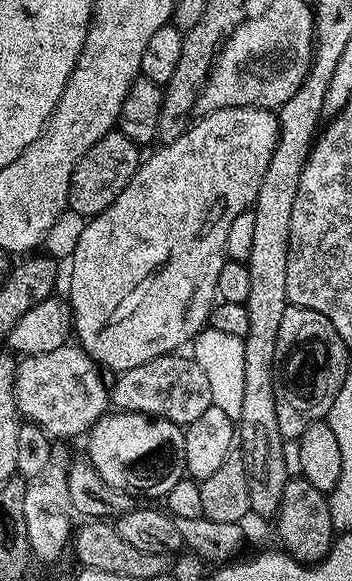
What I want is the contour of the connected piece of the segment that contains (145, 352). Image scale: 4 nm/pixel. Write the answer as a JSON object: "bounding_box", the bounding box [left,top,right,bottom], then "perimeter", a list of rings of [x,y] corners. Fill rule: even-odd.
{"bounding_box":[66,108,280,374],"perimeter":[[[218,108],[214,112],[201,115],[199,119],[200,121],[198,121],[189,132],[182,133],[177,140],[170,141],[165,148],[158,149],[149,160],[147,157],[147,159],[141,163],[140,169],[134,174],[134,178],[130,178],[130,182],[126,182],[126,190],[122,190],[122,194],[118,194],[118,198],[114,198],[114,202],[110,207],[99,212],[97,216],[91,217],[91,219],[85,223],[88,225],[81,230],[80,237],[77,238],[76,245],[72,248],[72,269],[66,272],[66,280],[68,276],[68,300],[66,299],[66,304],[70,309],[71,319],[74,321],[74,336],[80,339],[80,341],[78,341],[79,347],[87,353],[89,359],[97,365],[100,363],[102,367],[109,368],[112,374],[128,372],[134,366],[142,366],[146,362],[150,362],[159,356],[167,356],[175,353],[177,350],[183,349],[180,347],[182,347],[184,343],[185,347],[189,342],[195,340],[198,333],[204,331],[206,325],[209,323],[213,307],[218,300],[216,287],[218,286],[218,273],[222,271],[222,266],[226,259],[226,230],[230,230],[230,222],[234,222],[234,218],[238,218],[238,214],[249,211],[249,209],[255,205],[258,186],[262,186],[262,178],[266,174],[266,166],[270,166],[270,158],[274,154],[276,138],[280,135],[277,113],[267,108]]]}

